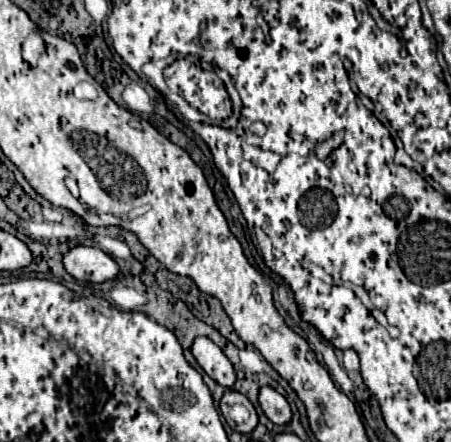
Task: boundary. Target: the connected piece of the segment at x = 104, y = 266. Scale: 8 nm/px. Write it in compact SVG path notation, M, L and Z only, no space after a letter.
M74 246L62 256L62 264L70 276L84 282L106 282L118 274L118 264L100 248Z

